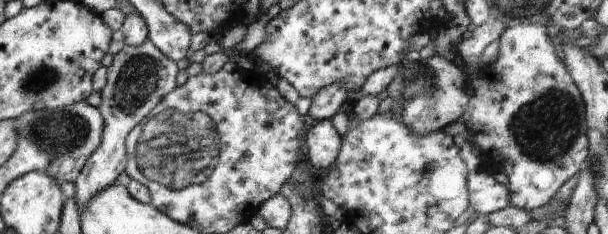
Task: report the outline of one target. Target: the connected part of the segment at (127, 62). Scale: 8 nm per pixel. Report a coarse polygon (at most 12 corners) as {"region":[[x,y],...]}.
{"region":[[149,38],[107,68],[99,148],[73,182],[80,212],[126,170],[126,136],[180,70]]}

